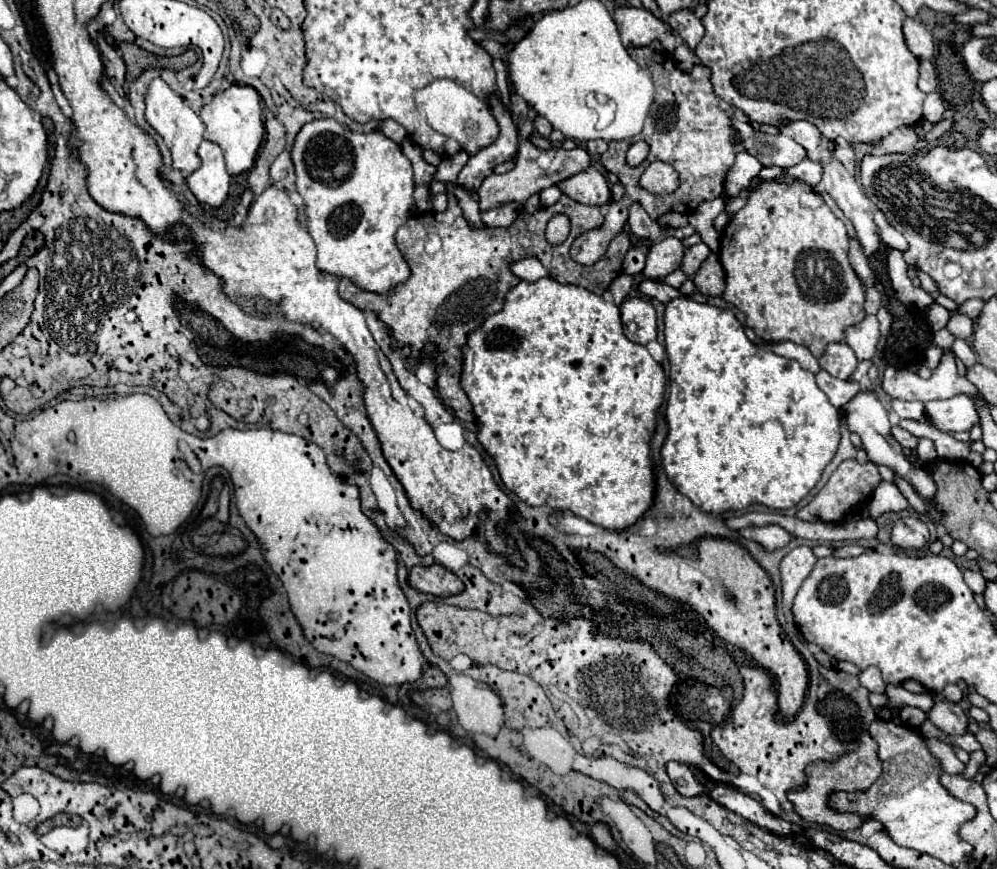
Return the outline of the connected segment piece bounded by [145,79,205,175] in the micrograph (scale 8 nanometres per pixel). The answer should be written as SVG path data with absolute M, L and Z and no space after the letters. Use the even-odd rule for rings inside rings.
M153 79L151 81L151 85L147 89L147 95L145 95L145 103L147 103L145 119L163 137L163 141L171 149L173 167L183 171L185 175L189 175L195 169L199 169L201 159L197 155L197 147L203 141L203 131L205 131L205 125L203 125L201 117L163 79Z

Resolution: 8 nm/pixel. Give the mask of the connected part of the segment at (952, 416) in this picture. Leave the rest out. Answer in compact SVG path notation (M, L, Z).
M955 395L947 401L931 401L925 405L929 423L945 433L971 431L973 425L981 425L979 411L973 395Z

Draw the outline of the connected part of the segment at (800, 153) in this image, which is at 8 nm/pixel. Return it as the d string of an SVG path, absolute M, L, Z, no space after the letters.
M755 133L753 137L745 139L745 147L763 165L793 167L803 159L807 159L805 149L785 133L779 133L779 135Z

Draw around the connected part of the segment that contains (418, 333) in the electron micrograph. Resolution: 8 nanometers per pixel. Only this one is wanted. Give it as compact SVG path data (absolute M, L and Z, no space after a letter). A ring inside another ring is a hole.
M447 193L447 199L447 211L417 213L397 231L397 247L411 269L411 275L407 281L403 281L403 285L397 285L391 295L379 295L367 289L359 289L359 285L343 277L339 283L339 295L359 307L363 313L375 311L379 319L391 327L395 347L411 345L413 355L419 357L429 355L427 351L419 353L423 347L429 349L429 345L435 345L437 361L441 363L437 395L441 397L443 405L455 413L455 417L473 423L473 405L459 383L463 365L461 347L467 341L467 333L477 329L487 315L497 313L503 307L507 291L519 283L519 279L511 273L509 265L519 257L535 255L555 281L581 285L591 293L603 295L609 283L623 271L623 259L631 249L631 239L627 233L619 233L607 249L607 263L599 261L591 267L585 267L569 257L569 247L583 231L601 227L603 213L599 207L581 205L567 195L561 195L561 199L551 207L541 207L535 213L519 211L517 219L509 227L477 229L471 227L463 217L455 193ZM557 213L565 213L571 219L571 239L555 247L545 239L545 225Z

